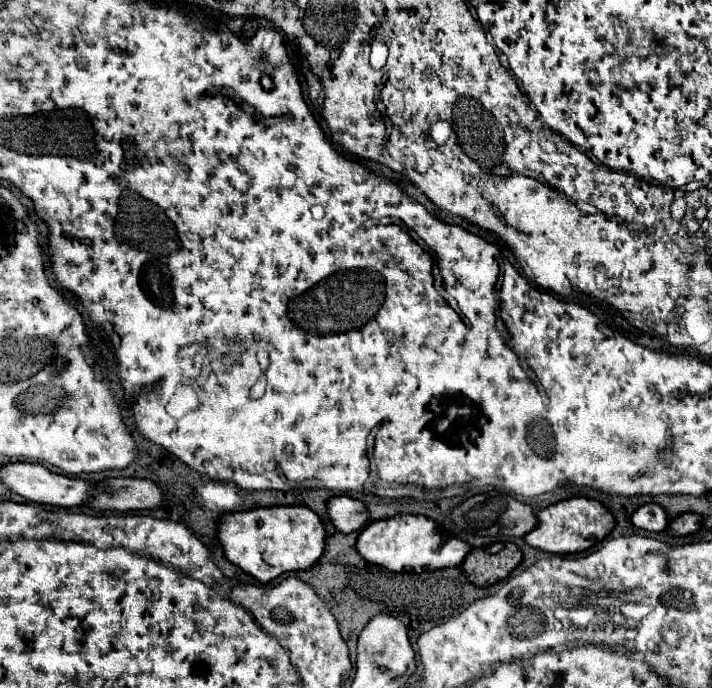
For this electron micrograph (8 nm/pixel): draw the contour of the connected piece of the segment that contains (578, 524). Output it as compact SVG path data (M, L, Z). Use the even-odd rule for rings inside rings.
M573 497L549 505L547 509L537 513L537 519L539 525L525 537L525 541L531 547L547 553L581 553L603 541L615 527L615 517L611 515L611 511L603 503L587 497Z

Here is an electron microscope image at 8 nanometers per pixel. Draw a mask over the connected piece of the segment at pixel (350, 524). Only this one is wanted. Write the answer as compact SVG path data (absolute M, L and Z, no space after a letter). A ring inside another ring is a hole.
M347 495L329 499L327 511L329 511L329 517L333 519L335 527L341 533L359 531L369 523L369 511L367 511L365 503L359 499L351 499Z

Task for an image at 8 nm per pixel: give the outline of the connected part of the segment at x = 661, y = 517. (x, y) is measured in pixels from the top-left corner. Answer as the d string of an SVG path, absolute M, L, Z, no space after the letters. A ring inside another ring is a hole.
M647 503L643 507L639 507L633 517L631 517L633 525L639 527L639 529L645 529L645 531L663 531L669 523L667 519L667 513L661 505L657 503Z

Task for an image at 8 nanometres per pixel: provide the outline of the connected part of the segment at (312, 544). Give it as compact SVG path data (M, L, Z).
M303 505L263 507L221 517L219 541L231 563L261 583L271 583L287 571L311 569L325 553L325 525L321 517Z

